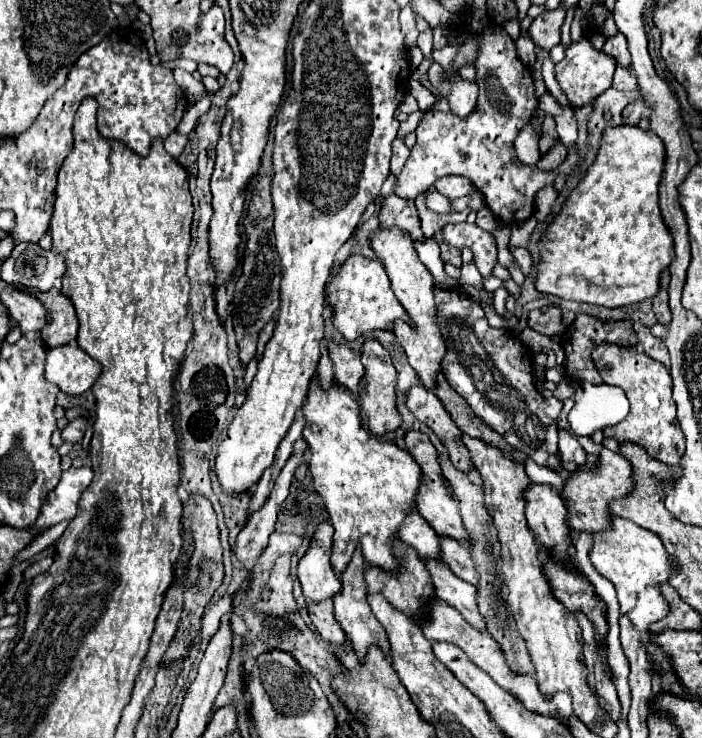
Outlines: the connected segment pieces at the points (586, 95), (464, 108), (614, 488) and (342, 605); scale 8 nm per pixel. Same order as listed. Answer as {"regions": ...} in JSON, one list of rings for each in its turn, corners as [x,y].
{"regions":[[[[582,38],[580,42],[572,42],[566,48],[564,60],[556,64],[556,80],[560,82],[570,104],[580,108],[592,104],[602,92],[606,92],[612,86],[614,70],[616,70],[616,58],[604,54],[602,50],[596,50],[588,38]]],[[[458,78],[452,84],[452,92],[450,92],[450,108],[456,116],[466,118],[476,110],[476,102],[478,102],[478,86],[474,82],[466,82],[462,78]]],[[[602,448],[598,462],[600,462],[598,470],[582,470],[580,468],[578,472],[570,474],[570,478],[566,480],[566,486],[564,486],[564,498],[568,500],[568,504],[566,504],[568,520],[570,520],[570,526],[578,532],[596,534],[596,532],[608,530],[610,522],[612,522],[612,512],[608,508],[610,500],[626,498],[634,490],[632,464],[624,456],[614,454],[608,448]]],[[[358,548],[358,552],[354,552],[346,572],[342,574],[342,594],[334,598],[334,616],[336,616],[338,624],[342,626],[342,630],[346,632],[348,640],[352,642],[352,648],[354,648],[354,652],[356,652],[356,656],[360,660],[364,660],[364,656],[370,650],[370,646],[382,648],[384,656],[388,660],[392,660],[390,658],[388,636],[386,636],[382,624],[376,620],[376,616],[374,616],[374,612],[372,612],[370,604],[368,604],[368,598],[366,598],[368,596],[368,588],[366,588],[366,580],[364,580],[364,570],[366,570],[366,566],[364,566],[364,558],[362,558],[362,550]]]]}

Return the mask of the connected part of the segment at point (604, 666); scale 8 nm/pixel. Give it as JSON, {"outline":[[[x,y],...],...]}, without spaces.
{"outline":[[[576,612],[576,618],[582,628],[582,638],[584,638],[584,662],[588,666],[588,684],[598,694],[602,708],[606,708],[606,712],[616,722],[620,718],[620,702],[618,702],[618,694],[612,682],[610,666],[608,666],[606,644],[596,640],[594,626],[584,612]]]}

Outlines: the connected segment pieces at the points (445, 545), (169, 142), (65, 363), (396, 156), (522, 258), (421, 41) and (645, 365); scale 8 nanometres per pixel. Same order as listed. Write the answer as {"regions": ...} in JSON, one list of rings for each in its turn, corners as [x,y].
{"regions":[[[[440,538],[440,546],[442,546],[442,560],[446,562],[446,566],[462,580],[478,586],[478,572],[474,568],[470,550],[458,542],[454,542],[452,538]]],[[[172,132],[172,134],[164,140],[164,148],[166,148],[166,152],[168,152],[168,154],[172,154],[174,158],[178,158],[178,156],[182,154],[182,150],[184,150],[186,142],[188,142],[188,136],[178,134],[178,132]]],[[[76,342],[48,348],[46,378],[66,394],[82,394],[90,390],[94,380],[100,376],[102,366],[98,360],[88,356]]],[[[396,138],[394,140],[394,148],[392,148],[392,162],[390,162],[390,170],[392,170],[392,174],[394,176],[398,176],[400,172],[402,172],[402,166],[406,164],[406,160],[408,160],[408,156],[410,156],[410,150],[406,148],[406,144],[400,140],[400,138]]],[[[514,248],[514,250],[510,250],[510,252],[512,252],[512,256],[516,258],[520,270],[522,270],[524,274],[530,274],[530,270],[532,270],[532,256],[530,256],[530,252],[528,252],[526,248]]],[[[422,32],[418,36],[418,48],[422,50],[424,58],[432,58],[432,32]]],[[[600,344],[594,352],[594,364],[602,374],[602,380],[606,384],[620,386],[630,400],[630,414],[626,420],[614,428],[606,428],[604,436],[638,444],[652,458],[668,466],[676,466],[684,454],[684,436],[676,418],[676,404],[672,400],[672,380],[668,370],[636,348],[618,348],[616,344]]]]}

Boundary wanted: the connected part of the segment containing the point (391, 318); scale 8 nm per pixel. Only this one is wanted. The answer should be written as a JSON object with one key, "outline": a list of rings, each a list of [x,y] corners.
{"outline":[[[358,254],[350,256],[340,266],[334,282],[328,286],[328,296],[334,304],[334,326],[348,342],[374,330],[390,330],[394,328],[396,320],[412,324],[410,316],[394,296],[390,288],[390,278],[378,260],[366,260]]]}

